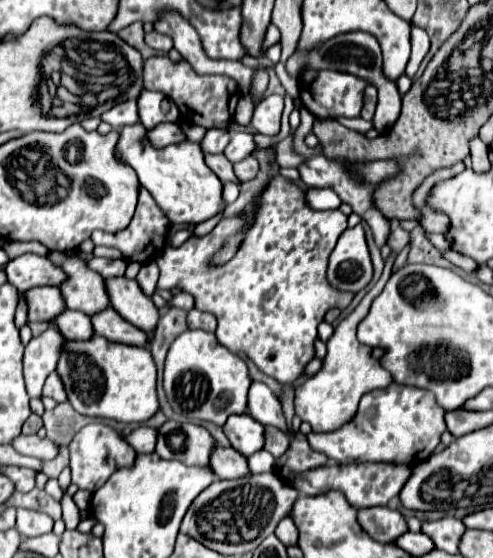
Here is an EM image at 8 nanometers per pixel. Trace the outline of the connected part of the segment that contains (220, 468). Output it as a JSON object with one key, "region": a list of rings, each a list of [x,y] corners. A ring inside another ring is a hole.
{"region":[[[218,446],[214,452],[212,452],[212,470],[218,478],[224,478],[224,480],[232,480],[232,478],[242,478],[242,476],[248,476],[248,460],[238,454],[234,448],[222,448]]]}

